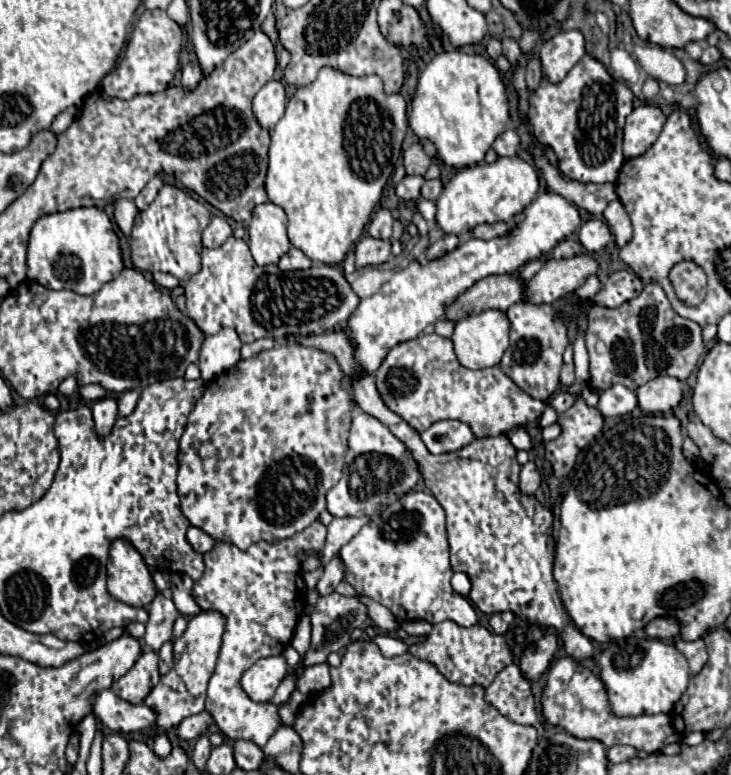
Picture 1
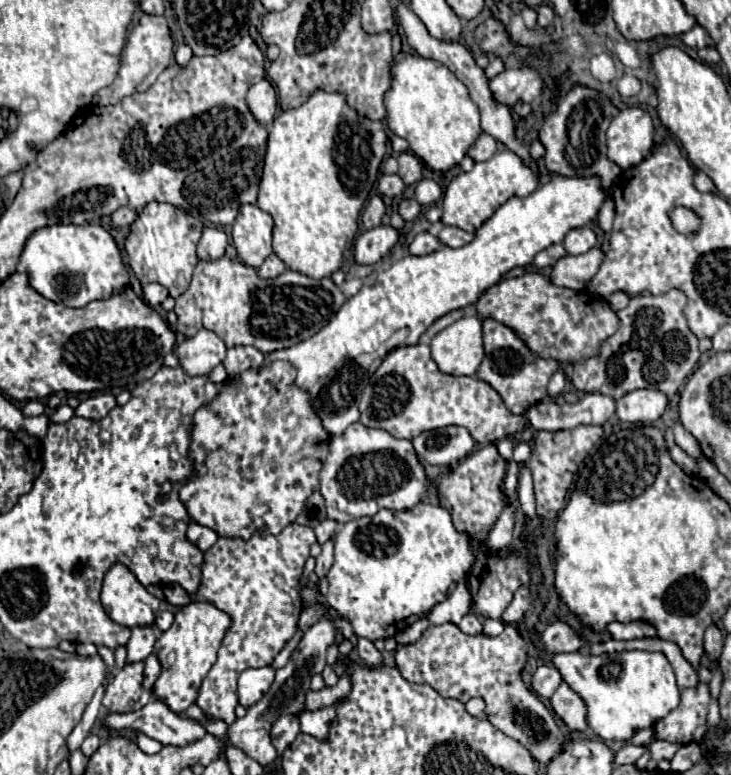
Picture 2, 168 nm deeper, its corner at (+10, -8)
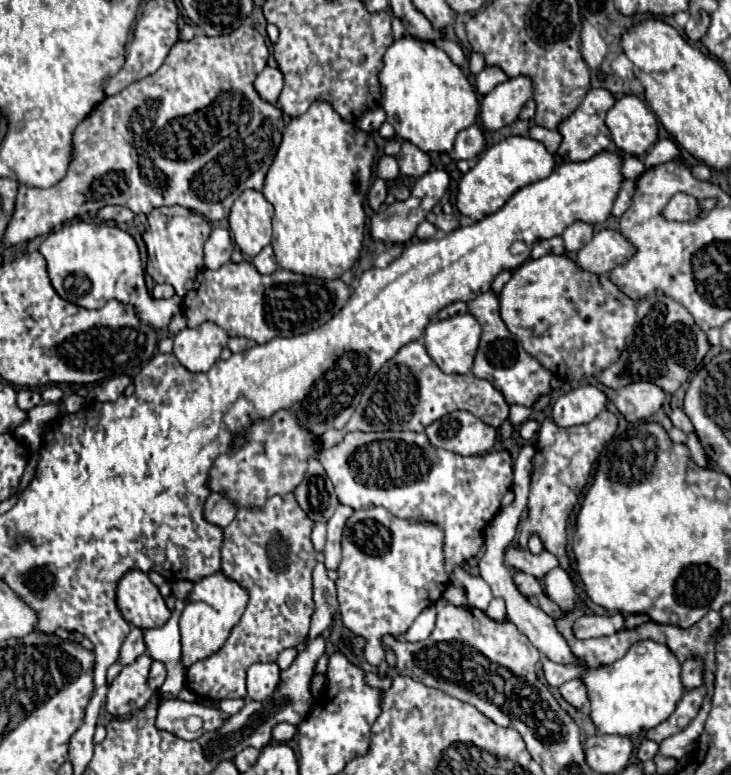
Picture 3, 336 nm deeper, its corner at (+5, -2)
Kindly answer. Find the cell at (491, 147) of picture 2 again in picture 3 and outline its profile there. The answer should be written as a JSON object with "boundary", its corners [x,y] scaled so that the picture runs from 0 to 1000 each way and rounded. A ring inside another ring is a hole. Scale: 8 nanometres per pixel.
{"boundary":[[[643,161],[640,166],[627,172],[616,203],[624,208],[627,205],[648,205],[648,203],[654,203],[654,197],[659,192],[662,192],[662,169],[657,161]]]}

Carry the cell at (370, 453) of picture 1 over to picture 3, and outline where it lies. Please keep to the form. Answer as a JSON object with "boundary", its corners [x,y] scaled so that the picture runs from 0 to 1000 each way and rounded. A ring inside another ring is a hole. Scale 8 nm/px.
{"boundary":[[[476,559],[465,574],[435,587],[457,623],[465,649],[482,657],[528,654],[536,665],[558,672],[580,672],[607,685],[607,729],[616,752],[640,760],[643,781],[665,786],[673,775],[668,755],[643,745],[635,729],[662,703],[662,680],[684,659],[689,634],[700,628],[700,587],[692,579],[665,587],[632,590],[594,577],[583,561],[550,559]]]}

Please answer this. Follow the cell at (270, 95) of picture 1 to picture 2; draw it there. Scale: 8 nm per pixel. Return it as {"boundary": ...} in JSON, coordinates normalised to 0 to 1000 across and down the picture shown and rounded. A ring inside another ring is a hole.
{"boundary":[[[365,102],[349,107],[338,120],[338,135],[346,151],[352,154],[352,159],[357,159],[360,164],[368,164],[379,143],[379,120],[373,110]]]}

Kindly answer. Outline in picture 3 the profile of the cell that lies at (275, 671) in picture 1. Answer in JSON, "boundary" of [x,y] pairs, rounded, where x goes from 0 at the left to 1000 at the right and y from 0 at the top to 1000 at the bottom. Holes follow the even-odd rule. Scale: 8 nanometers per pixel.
{"boundary":[[[347,855],[339,863],[339,897],[347,905],[369,899],[383,879],[383,863],[378,855]]]}

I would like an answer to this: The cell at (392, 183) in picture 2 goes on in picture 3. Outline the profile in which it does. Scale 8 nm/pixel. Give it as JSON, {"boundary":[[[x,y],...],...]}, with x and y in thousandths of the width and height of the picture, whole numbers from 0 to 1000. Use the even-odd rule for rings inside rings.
{"boundary":[[[523,200],[517,205],[517,213],[514,213],[514,223],[520,231],[525,234],[536,234],[544,228],[547,218],[544,218],[544,210],[542,210],[542,203],[534,203],[534,200]]]}

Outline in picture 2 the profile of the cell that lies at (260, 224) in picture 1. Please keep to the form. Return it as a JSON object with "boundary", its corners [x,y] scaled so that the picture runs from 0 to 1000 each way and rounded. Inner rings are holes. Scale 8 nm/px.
{"boundary":[[[330,265],[316,306],[324,319],[324,332],[335,342],[352,347],[373,326],[371,295],[373,283],[368,275],[357,272],[352,265]]]}

